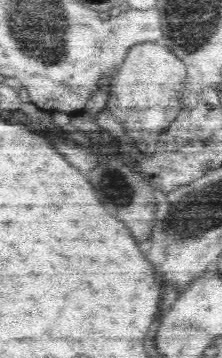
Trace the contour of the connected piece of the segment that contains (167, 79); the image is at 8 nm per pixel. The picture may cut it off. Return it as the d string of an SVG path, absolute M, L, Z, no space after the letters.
M146 41L140 45L136 43L128 49L128 57L122 61L114 79L110 81L108 109L124 125L128 137L132 137L141 155L149 154L156 149L160 133L166 129L170 119L174 119L176 111L182 107L182 103L176 101L176 89L184 79L184 73L186 73L184 65L180 63L178 57L174 57L174 53L170 53L170 49L154 41Z

